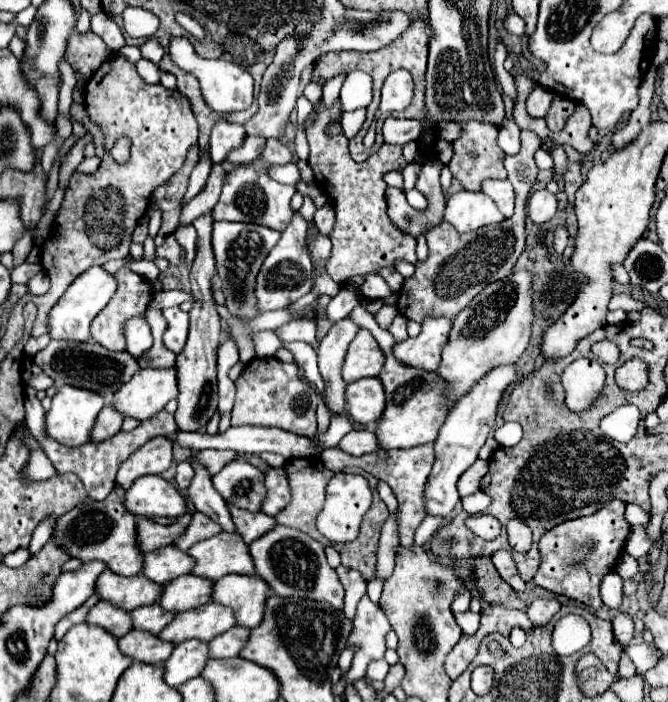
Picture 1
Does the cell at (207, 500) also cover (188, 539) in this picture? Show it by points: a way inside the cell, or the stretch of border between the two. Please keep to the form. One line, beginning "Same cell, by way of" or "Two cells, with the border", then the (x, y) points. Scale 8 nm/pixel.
Two cells, with the border (197, 512), (203, 513), (214, 523), (218, 523), (222, 527), (222, 531)

